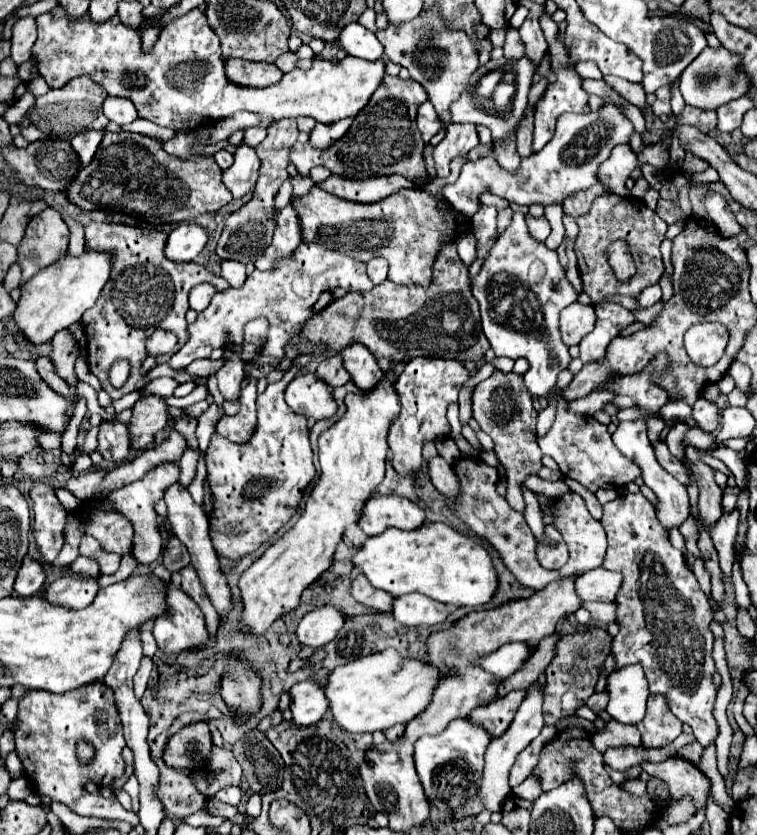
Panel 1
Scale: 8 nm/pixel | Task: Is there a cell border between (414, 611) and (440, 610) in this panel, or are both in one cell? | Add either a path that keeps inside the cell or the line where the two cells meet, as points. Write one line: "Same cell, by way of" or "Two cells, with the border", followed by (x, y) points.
Same cell, by way of (428, 618)

